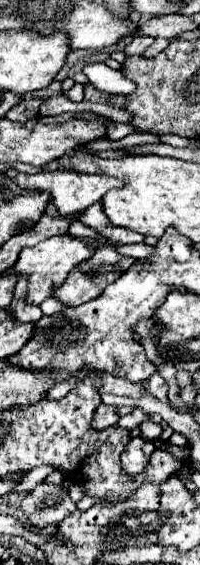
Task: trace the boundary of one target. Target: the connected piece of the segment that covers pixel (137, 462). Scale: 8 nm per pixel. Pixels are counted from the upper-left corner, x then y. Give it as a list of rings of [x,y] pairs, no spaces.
[[[133,437],[133,439],[127,443],[125,453],[121,455],[123,469],[125,469],[129,475],[141,473],[141,471],[145,469],[145,465],[149,463],[149,457],[151,457],[151,453],[154,451],[155,445],[153,445],[151,441],[145,441],[143,437]]]

